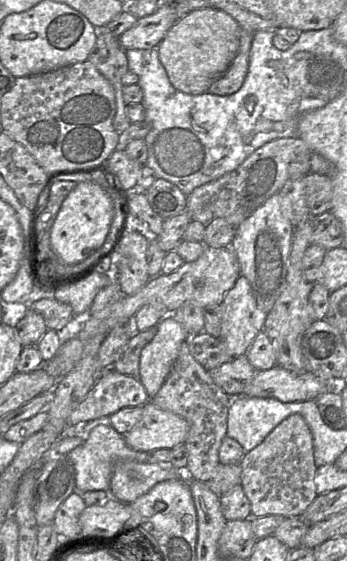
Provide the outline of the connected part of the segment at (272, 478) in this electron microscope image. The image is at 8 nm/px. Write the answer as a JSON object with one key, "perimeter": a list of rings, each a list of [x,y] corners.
{"perimeter":[[[292,414],[280,422],[259,445],[245,453],[240,466],[241,485],[251,504],[251,517],[300,516],[318,495],[314,482],[318,467],[314,461],[313,436],[300,414]]]}

